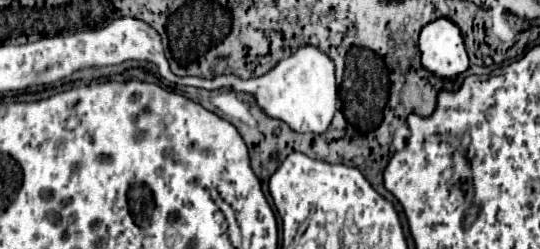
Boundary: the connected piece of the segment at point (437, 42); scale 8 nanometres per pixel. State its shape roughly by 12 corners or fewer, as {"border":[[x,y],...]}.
{"border":[[445,18],[421,30],[421,66],[455,82],[469,68],[463,36]]}

